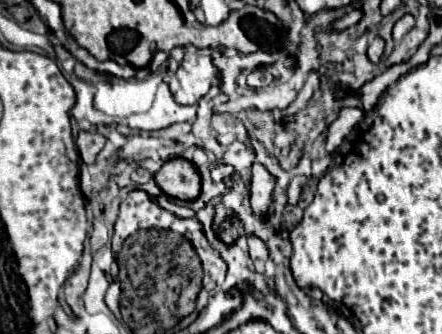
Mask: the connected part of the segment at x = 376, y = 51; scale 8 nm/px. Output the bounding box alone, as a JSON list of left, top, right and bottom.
[367,38,385,64]

